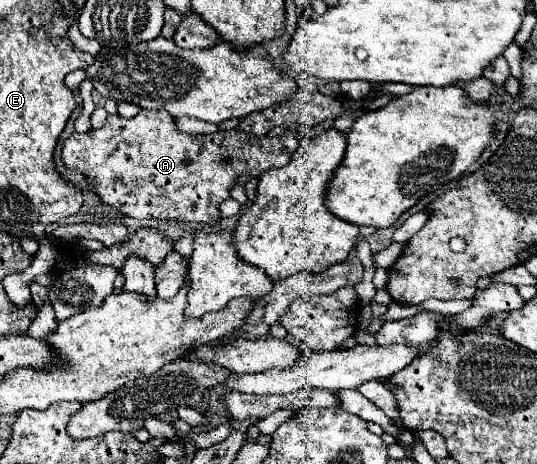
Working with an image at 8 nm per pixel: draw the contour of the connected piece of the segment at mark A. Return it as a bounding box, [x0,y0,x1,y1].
[62,109,298,225]

